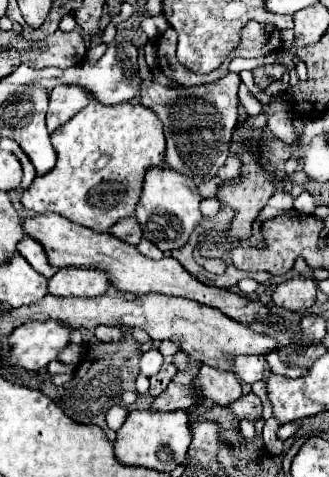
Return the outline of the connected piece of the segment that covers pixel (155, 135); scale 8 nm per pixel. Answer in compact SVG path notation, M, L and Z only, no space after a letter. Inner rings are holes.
M90 99L90 103L78 111L66 125L58 127L54 133L52 133L52 145L58 153L58 161L54 165L52 171L48 171L46 175L36 175L34 177L34 183L26 189L26 191L20 191L20 203L24 205L24 209L28 211L34 211L36 215L46 215L46 213L58 213L66 219L70 219L72 223L78 223L78 225L84 225L88 229L94 229L94 231L108 231L118 219L124 219L124 217L130 217L134 213L134 207L138 203L138 195L142 193L142 179L146 175L146 169L150 167L160 167L164 165L164 151L166 151L166 143L164 143L164 133L162 133L162 123L156 119L154 111L150 111L148 107L144 105L130 105L130 103L124 103L124 105L118 105L118 107L102 107L98 101Z

